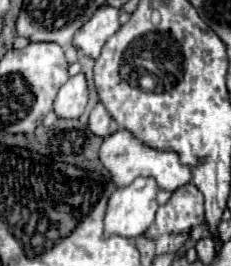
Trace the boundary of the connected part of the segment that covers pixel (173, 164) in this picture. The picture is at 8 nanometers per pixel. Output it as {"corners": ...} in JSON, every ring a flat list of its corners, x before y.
{"corners":[[118,129,114,135,104,139,104,143,98,151,98,159,110,171,116,187,126,187,136,177,152,177,158,183,158,189,174,191,174,189,192,181,192,171,186,165,180,165,176,153,154,151,154,149,142,145,138,139,134,139,126,129]]}

